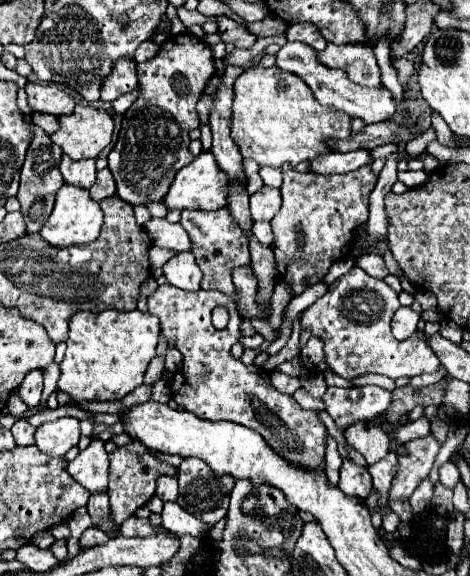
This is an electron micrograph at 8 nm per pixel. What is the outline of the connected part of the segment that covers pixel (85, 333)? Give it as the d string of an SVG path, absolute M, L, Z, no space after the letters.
M78 312L70 320L70 336L66 342L68 350L64 362L60 364L62 374L58 388L74 400L122 400L144 382L146 368L156 356L158 332L158 318L150 312Z

